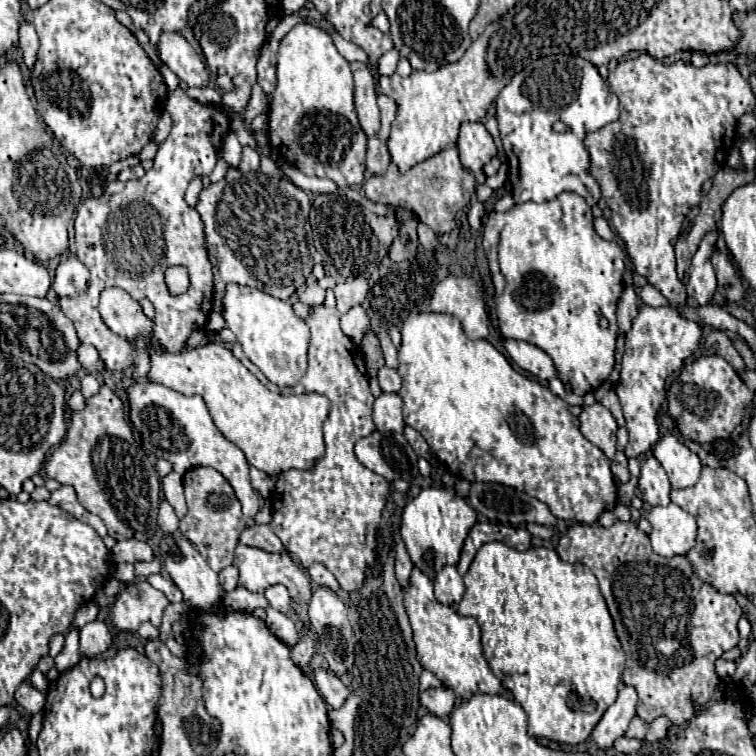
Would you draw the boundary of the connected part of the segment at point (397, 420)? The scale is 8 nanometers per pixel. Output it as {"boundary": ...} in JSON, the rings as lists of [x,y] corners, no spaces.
{"boundary":[[[381,394],[375,400],[373,422],[379,432],[403,432],[403,400],[399,394]]]}

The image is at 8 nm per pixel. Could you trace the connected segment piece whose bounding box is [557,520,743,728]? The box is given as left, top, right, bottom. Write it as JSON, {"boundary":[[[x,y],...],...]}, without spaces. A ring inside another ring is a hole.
{"boundary":[[[617,520],[609,528],[603,528],[601,524],[573,524],[561,536],[557,544],[557,554],[565,562],[583,562],[599,580],[601,594],[609,606],[617,636],[627,654],[627,668],[621,680],[623,684],[633,686],[639,694],[637,716],[645,724],[651,724],[659,716],[667,716],[673,728],[681,728],[701,708],[705,708],[715,694],[721,682],[715,672],[715,660],[721,658],[723,652],[739,644],[737,622],[743,612],[735,596],[719,594],[709,584],[701,582],[685,556],[663,558],[651,552],[649,536],[633,522]],[[625,586],[629,586],[631,590],[625,592]]]}

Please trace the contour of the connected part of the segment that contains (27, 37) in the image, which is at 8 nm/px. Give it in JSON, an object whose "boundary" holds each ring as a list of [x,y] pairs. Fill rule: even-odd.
{"boundary":[[[23,20],[21,26],[19,26],[19,46],[23,48],[23,58],[25,58],[25,64],[29,68],[33,68],[35,64],[35,58],[37,58],[37,48],[39,48],[39,38],[37,38],[37,32],[33,28],[31,22]]]}

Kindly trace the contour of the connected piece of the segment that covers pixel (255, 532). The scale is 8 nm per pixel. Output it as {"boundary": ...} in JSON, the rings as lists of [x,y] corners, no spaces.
{"boundary":[[[253,524],[253,526],[245,528],[239,536],[239,542],[267,550],[267,552],[281,552],[283,550],[281,540],[273,534],[269,524]]]}

